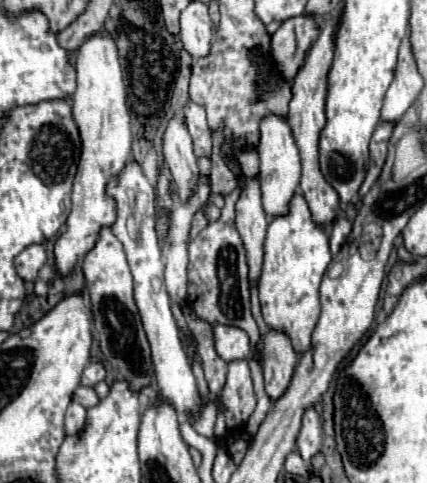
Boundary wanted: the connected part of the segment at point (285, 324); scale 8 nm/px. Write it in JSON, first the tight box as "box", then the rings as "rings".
{"box":[258,193,330,355],"rings":[[[294,193],[294,199],[288,205],[288,213],[274,217],[268,225],[258,289],[264,321],[272,329],[288,333],[298,355],[310,347],[310,335],[320,317],[318,287],[330,259],[326,229],[312,219],[304,195]]]}

